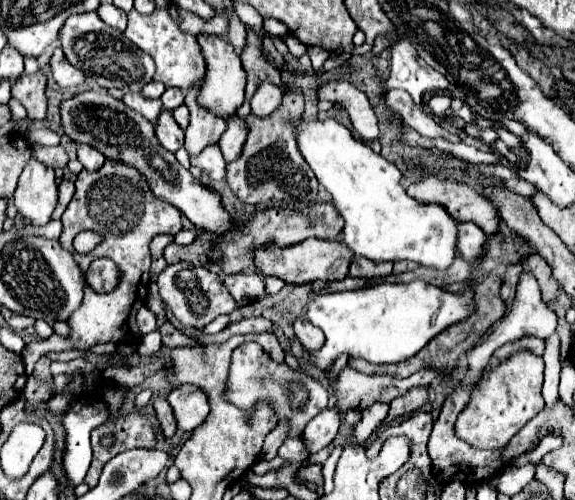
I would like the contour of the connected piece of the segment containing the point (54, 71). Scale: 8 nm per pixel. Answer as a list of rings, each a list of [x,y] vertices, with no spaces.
[[[57,48],[53,58],[51,58],[51,76],[55,78],[55,82],[59,86],[65,86],[65,88],[73,88],[73,86],[83,84],[85,82],[85,74],[81,70],[77,70],[75,66],[71,66],[67,62],[67,58],[61,56],[61,54],[63,54],[63,50]]]

